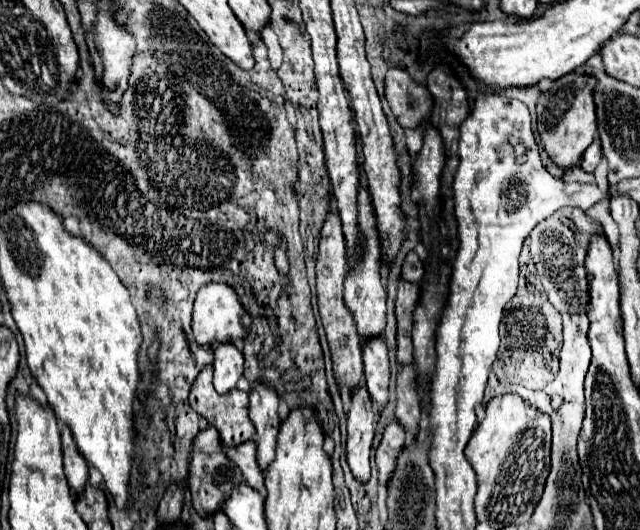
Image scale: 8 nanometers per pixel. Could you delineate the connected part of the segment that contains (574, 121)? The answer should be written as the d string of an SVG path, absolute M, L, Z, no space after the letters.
M567 74L553 82L553 86L539 96L537 102L537 136L547 156L561 170L571 170L579 164L583 152L595 136L595 106L593 106L593 84L597 80L585 74Z

